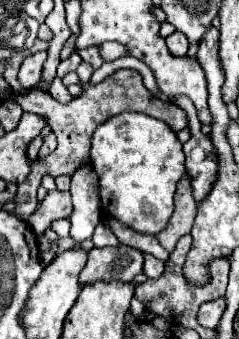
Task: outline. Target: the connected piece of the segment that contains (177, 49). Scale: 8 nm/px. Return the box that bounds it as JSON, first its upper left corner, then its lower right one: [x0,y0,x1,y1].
[165,32,189,56]

